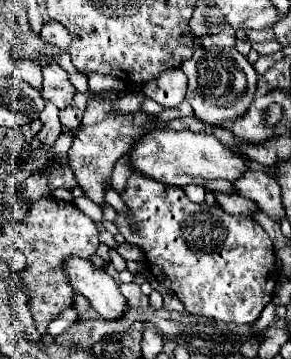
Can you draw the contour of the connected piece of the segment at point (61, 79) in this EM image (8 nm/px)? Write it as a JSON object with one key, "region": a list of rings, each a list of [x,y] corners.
{"region":[[[45,65],[43,67],[43,97],[51,103],[55,103],[59,109],[65,109],[73,95],[73,83],[69,81],[69,73],[65,69],[61,69],[59,65]]]}

